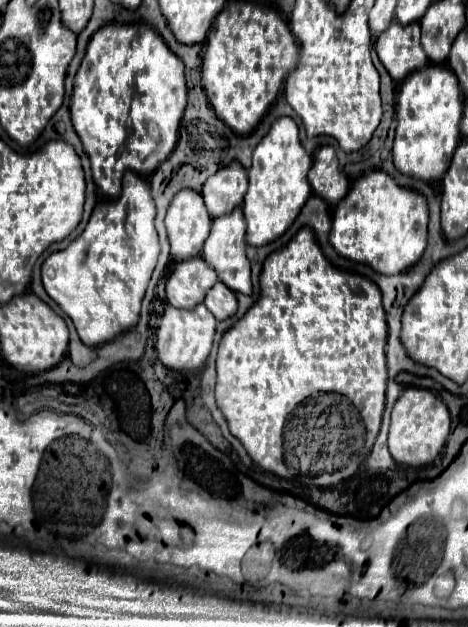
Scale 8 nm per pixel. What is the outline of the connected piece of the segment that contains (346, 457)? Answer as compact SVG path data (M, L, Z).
M303 227L295 233L295 237L281 247L279 251L273 251L265 263L263 271L259 277L261 285L261 295L249 307L249 311L231 327L223 333L223 339L219 343L219 353L217 353L217 405L223 411L231 433L241 441L245 451L251 455L255 463L259 463L265 471L271 471L279 477L291 479L299 473L317 477L317 485L321 487L331 487L337 485L343 479L349 479L363 459L369 455L373 441L379 433L381 425L381 415L383 415L383 405L385 405L385 389L387 389L387 359L385 359L385 343L387 343L387 321L385 321L385 309L381 305L381 291L379 287L357 273L347 273L337 269L321 251L321 247L315 241L315 235L309 227Z

